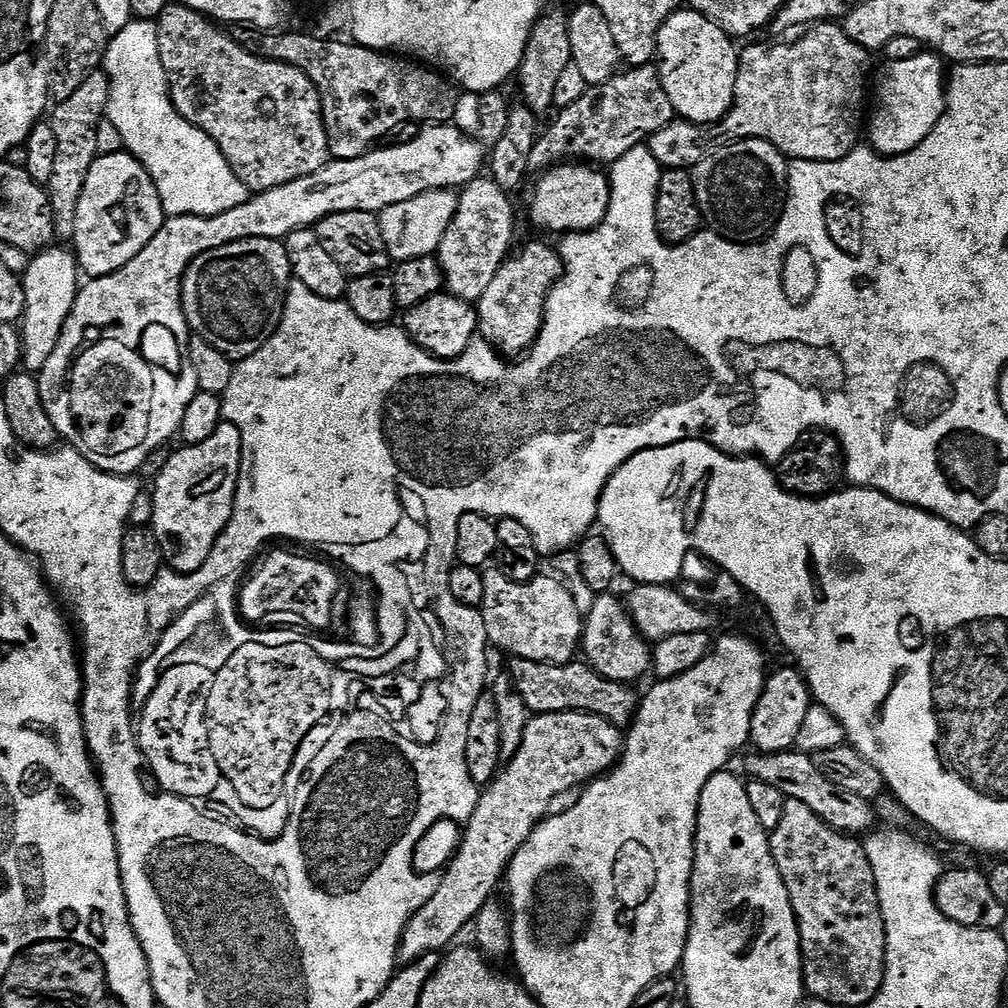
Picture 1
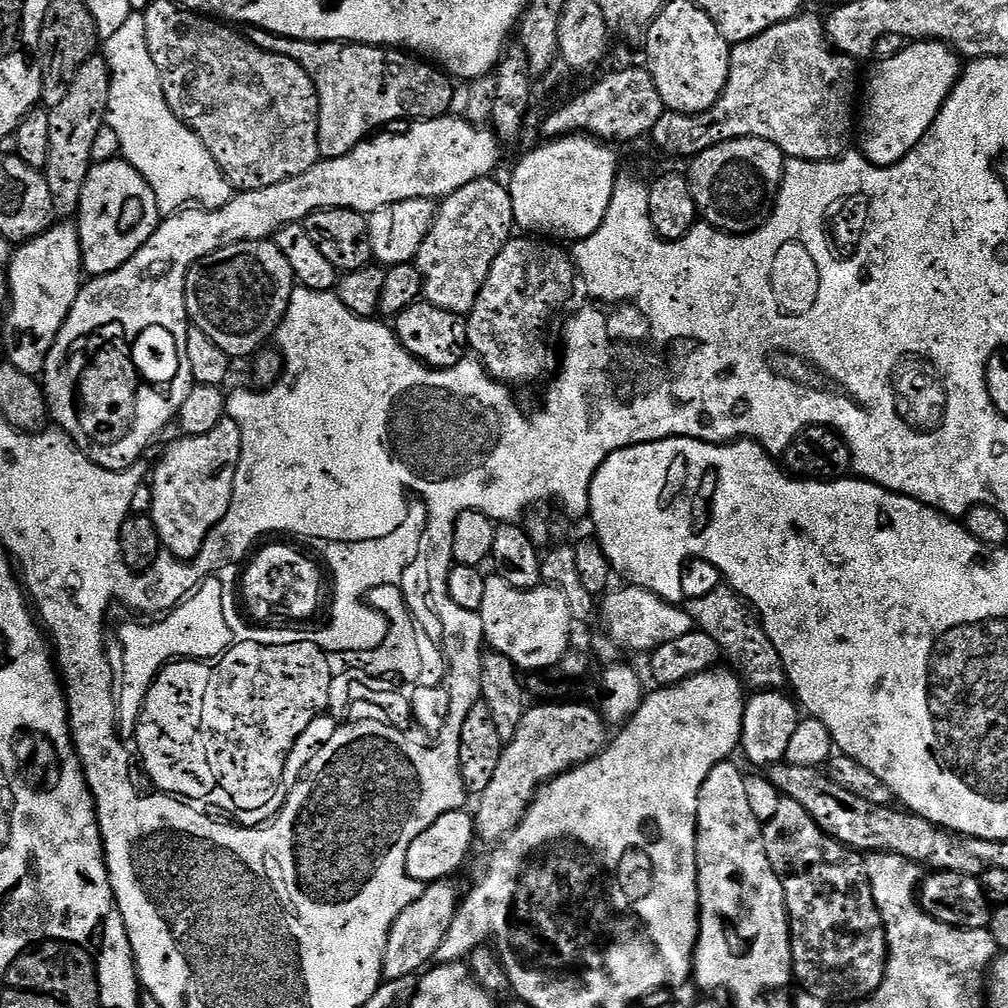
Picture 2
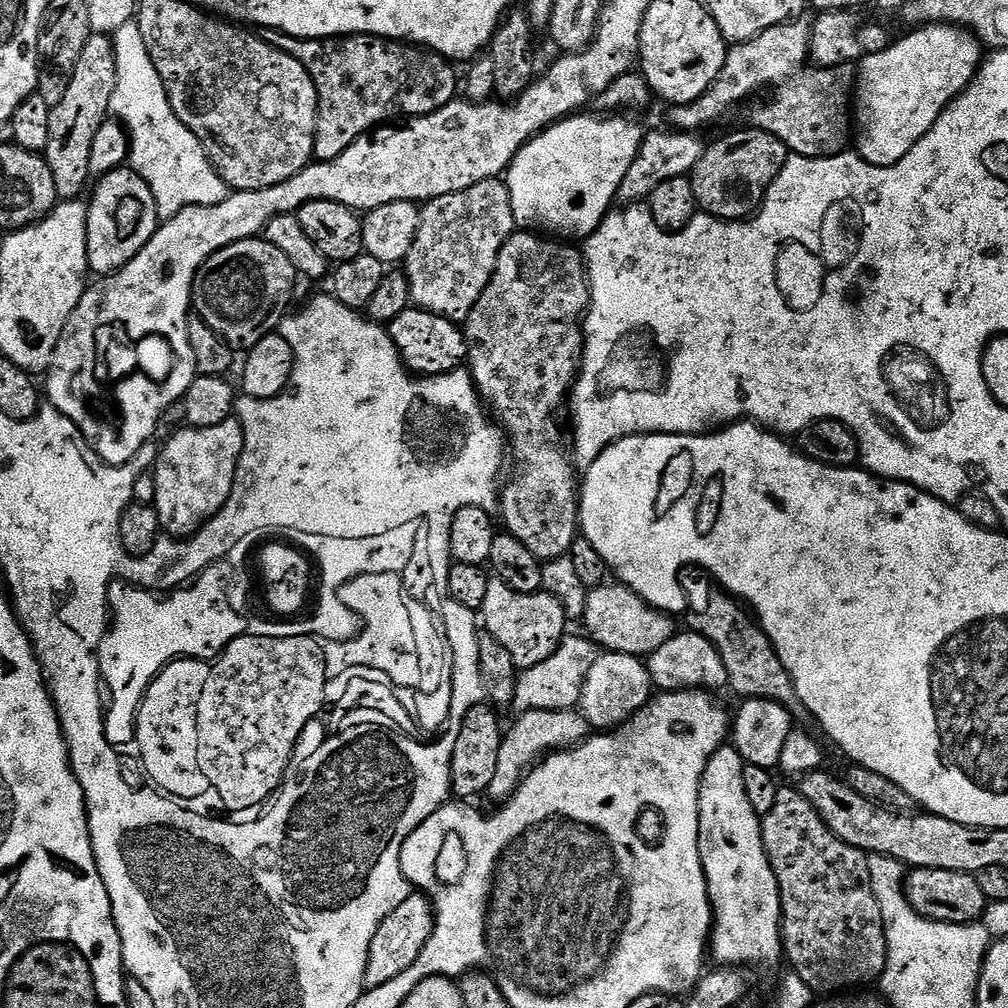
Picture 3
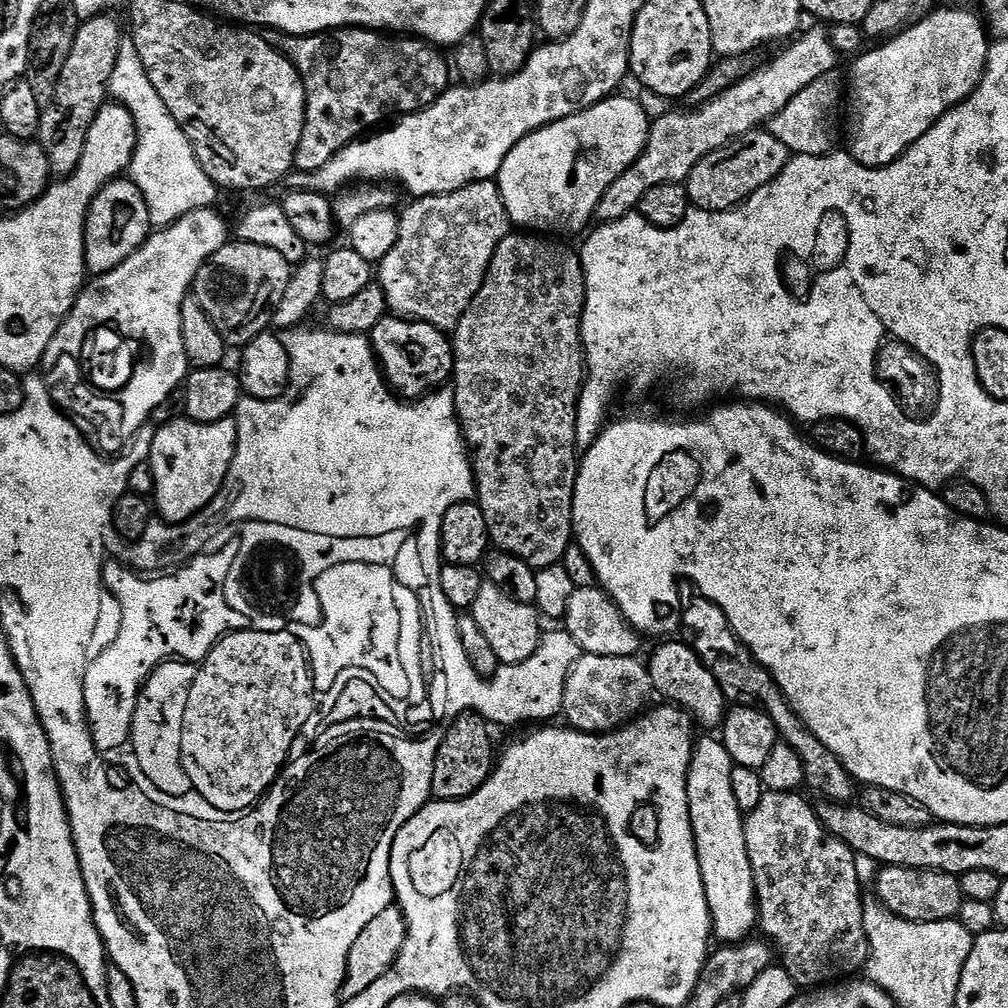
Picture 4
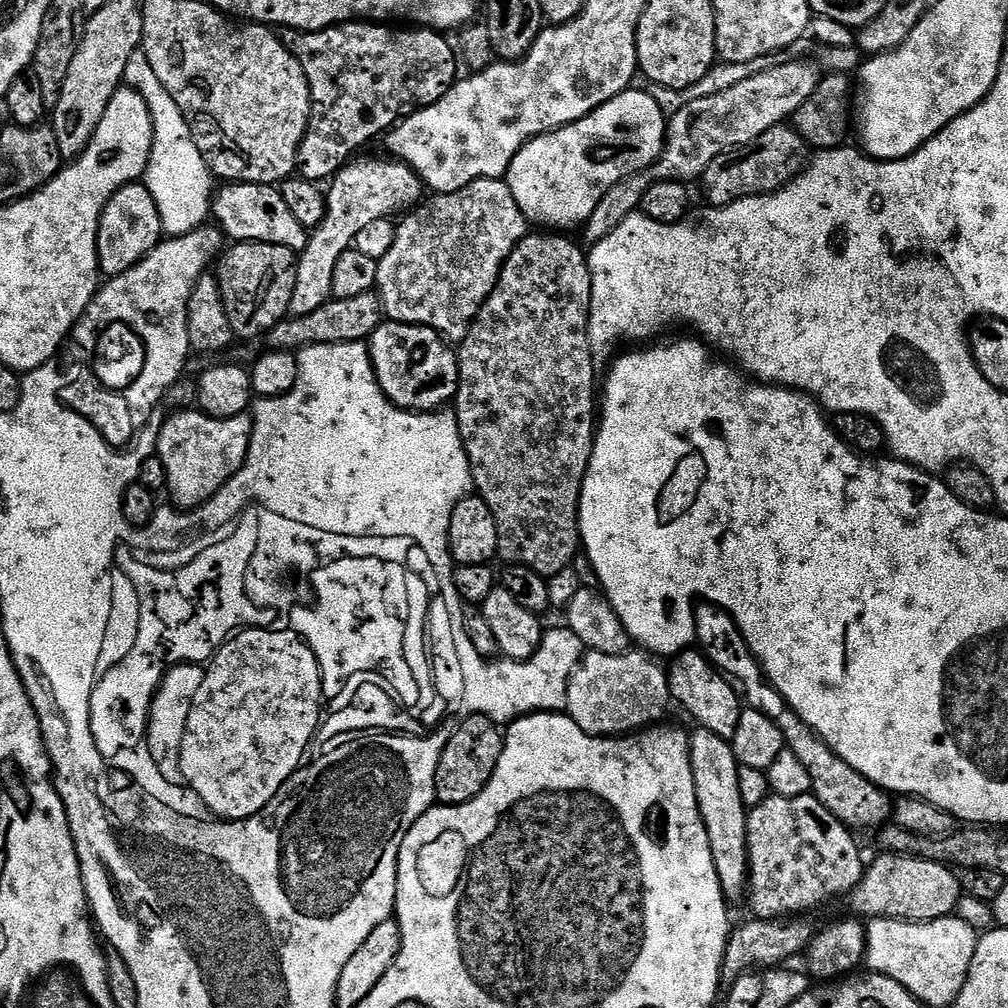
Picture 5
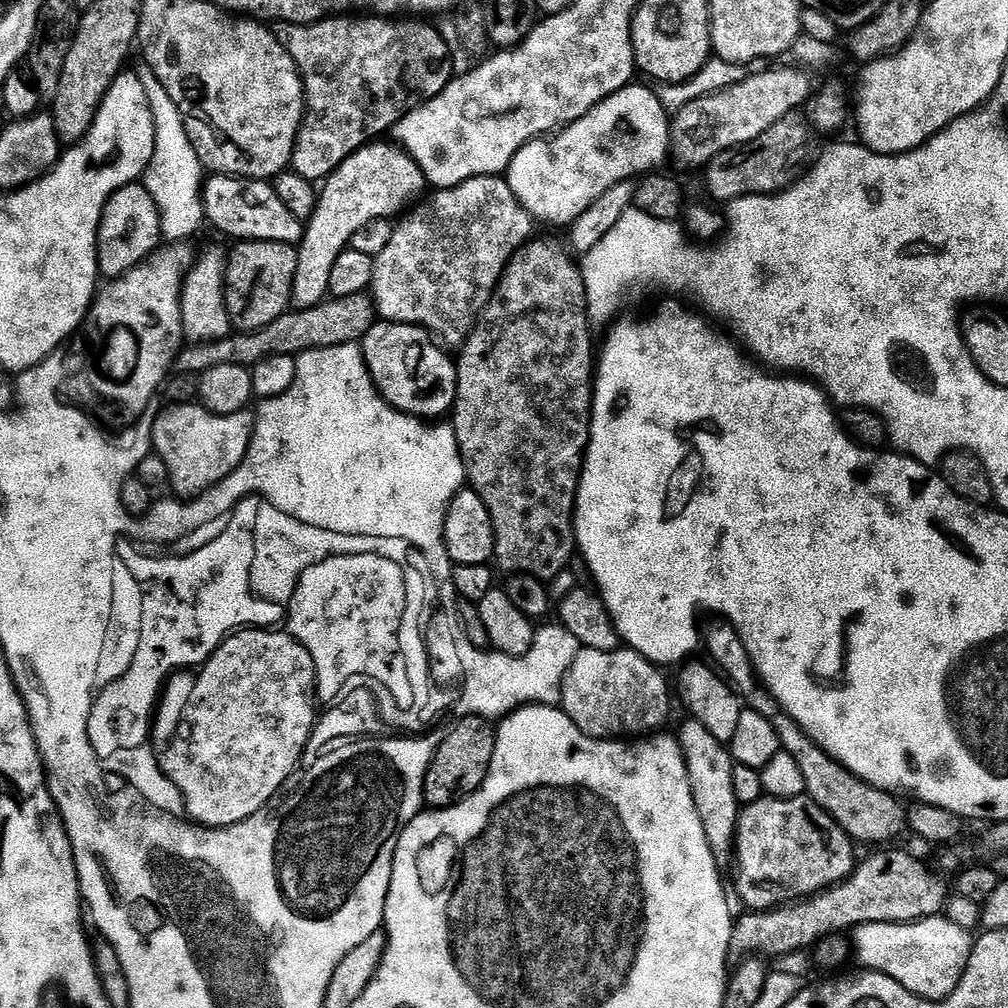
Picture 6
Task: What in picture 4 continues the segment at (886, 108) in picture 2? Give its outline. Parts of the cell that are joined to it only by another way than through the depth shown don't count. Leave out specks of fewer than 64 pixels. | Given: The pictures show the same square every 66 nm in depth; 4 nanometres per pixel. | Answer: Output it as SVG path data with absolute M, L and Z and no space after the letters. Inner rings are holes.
M940 8L857 60L850 76L850 154L859 164L882 168L894 163L980 85L990 63L990 32L976 16L968 8Z

